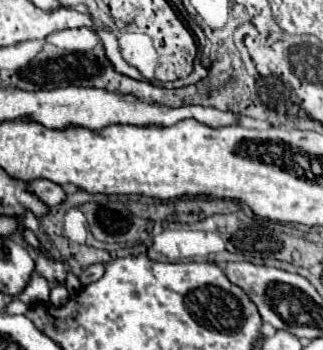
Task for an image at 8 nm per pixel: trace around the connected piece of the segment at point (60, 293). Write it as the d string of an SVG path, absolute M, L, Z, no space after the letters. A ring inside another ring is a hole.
M57 285L57 287L51 287L51 303L55 305L55 307L61 307L61 305L65 305L67 303L67 299L69 299L69 291L67 291L67 287L65 285Z

